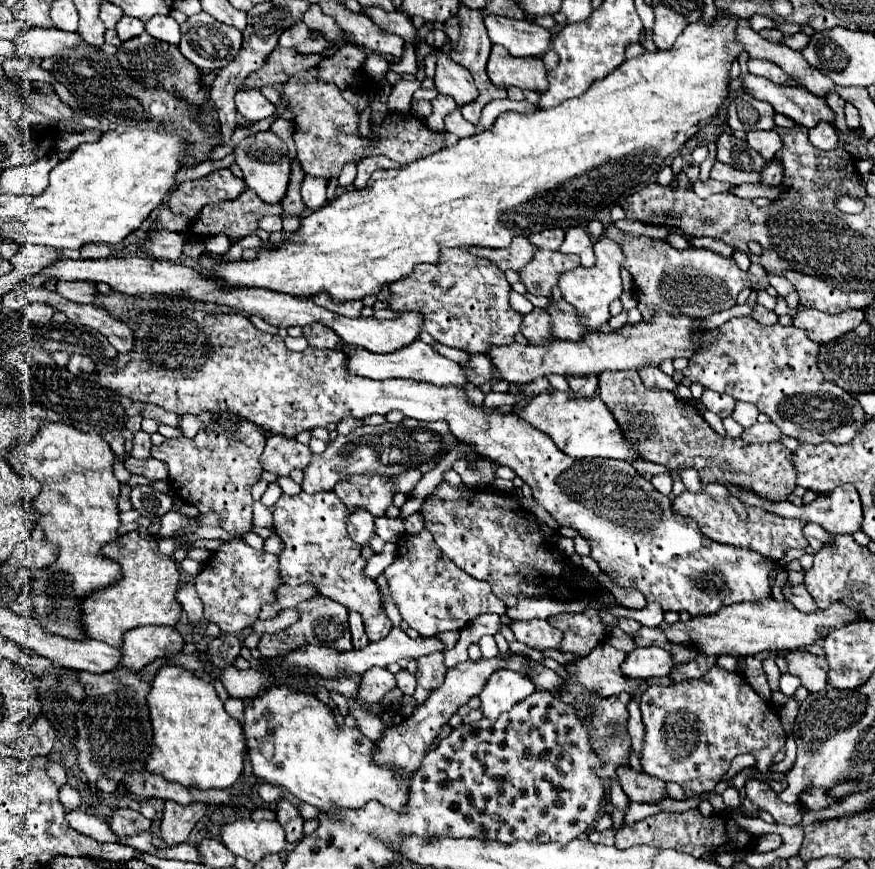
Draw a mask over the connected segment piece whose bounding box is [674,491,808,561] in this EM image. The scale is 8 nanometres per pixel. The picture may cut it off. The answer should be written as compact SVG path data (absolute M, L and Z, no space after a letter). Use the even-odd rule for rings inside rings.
M684 491L682 495L678 495L674 499L674 511L682 517L692 517L698 525L700 531L718 541L718 543L728 543L734 547L744 547L744 549L752 549L758 551L764 559L772 559L772 561L780 561L786 555L786 549L804 549L808 547L808 541L804 537L804 519L784 519L780 515L768 513L760 507L746 507L748 517L746 519L738 519L734 507L726 501L716 501L714 497L710 497L708 493L700 491L700 493L690 493Z

